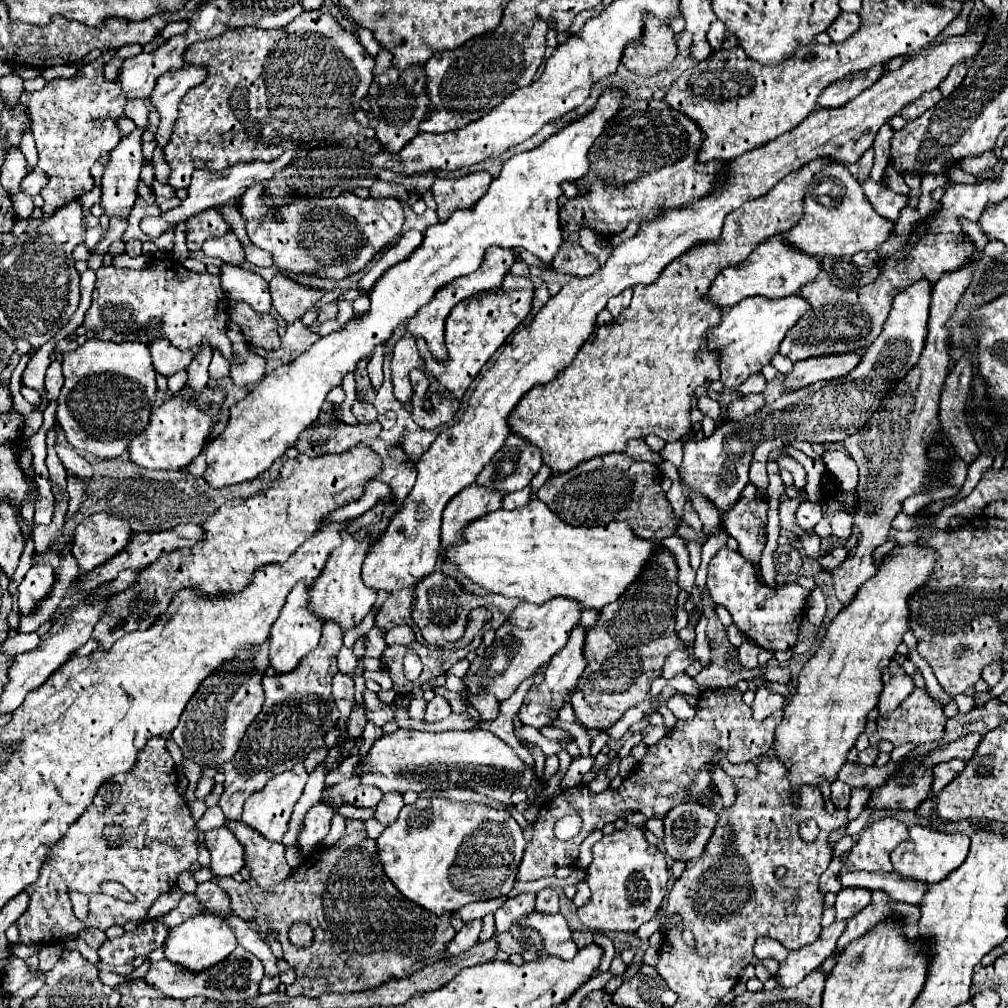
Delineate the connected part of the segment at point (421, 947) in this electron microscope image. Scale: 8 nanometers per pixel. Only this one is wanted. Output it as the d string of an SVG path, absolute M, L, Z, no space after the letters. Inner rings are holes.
M347 819L347 833L341 837L331 849L319 849L295 869L291 881L283 881L275 885L271 891L261 891L259 887L249 887L247 883L239 883L231 877L221 877L219 887L231 895L231 907L241 919L255 919L265 933L265 921L271 921L271 927L279 933L279 941L283 945L285 961L295 971L295 983L285 991L289 997L305 995L319 997L323 993L353 993L371 987L379 987L389 979L409 977L423 969L425 965L433 965L441 959L441 951L455 937L455 929L451 927L451 913L443 913L437 917L421 905L413 905L407 897L403 897L397 887L385 877L381 871L381 861L377 857L377 843L367 837L365 823L359 819ZM333 891L341 891L341 901L333 899ZM295 923L307 923L313 929L311 947L297 949L289 941L289 929Z

